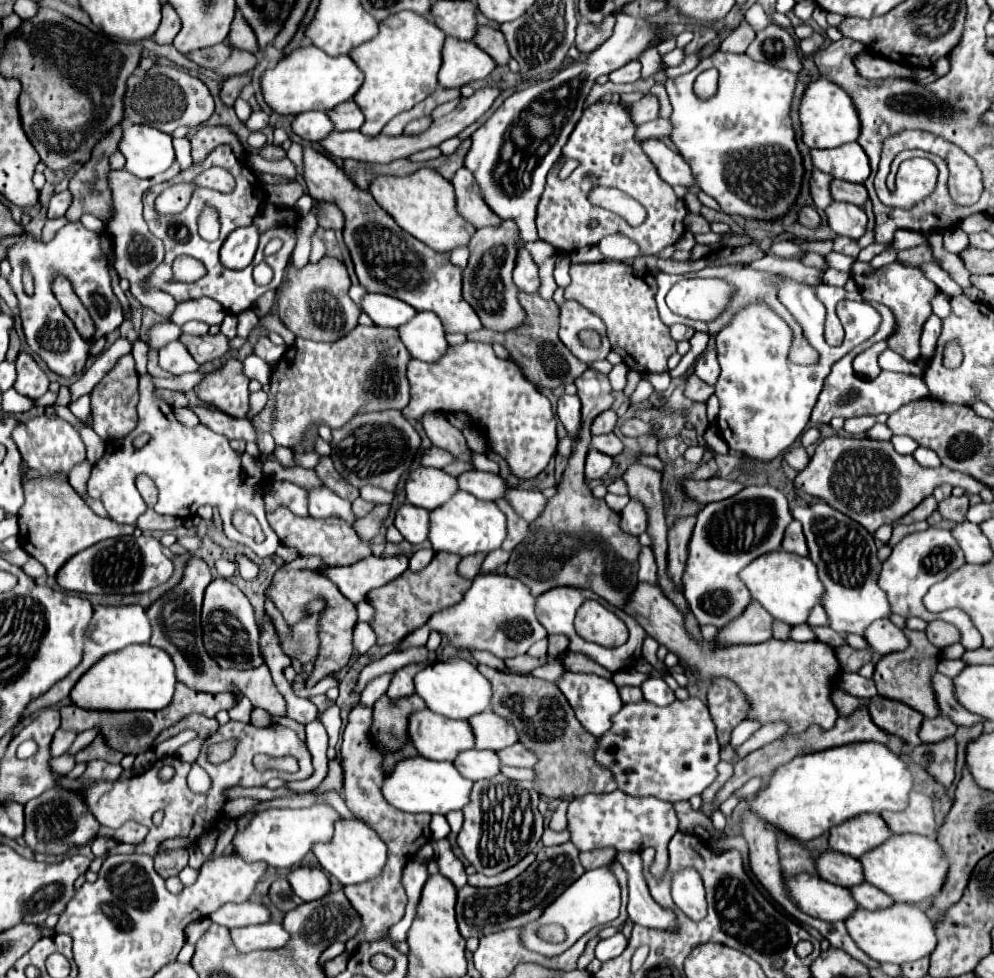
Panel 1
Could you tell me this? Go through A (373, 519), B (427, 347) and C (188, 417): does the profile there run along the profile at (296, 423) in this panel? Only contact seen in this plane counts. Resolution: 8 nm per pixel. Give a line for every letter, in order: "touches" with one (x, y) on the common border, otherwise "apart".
A: apart
B: touches (402, 343)
C: apart

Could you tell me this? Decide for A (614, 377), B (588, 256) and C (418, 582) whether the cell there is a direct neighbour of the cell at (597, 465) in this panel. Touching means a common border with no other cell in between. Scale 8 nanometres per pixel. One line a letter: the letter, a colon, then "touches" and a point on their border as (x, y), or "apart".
A: apart
B: apart
C: apart

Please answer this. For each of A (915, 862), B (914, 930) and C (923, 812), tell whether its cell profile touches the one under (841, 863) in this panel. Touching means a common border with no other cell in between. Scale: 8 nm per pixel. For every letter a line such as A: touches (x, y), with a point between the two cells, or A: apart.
A: touches (862, 870)
B: apart
C: apart

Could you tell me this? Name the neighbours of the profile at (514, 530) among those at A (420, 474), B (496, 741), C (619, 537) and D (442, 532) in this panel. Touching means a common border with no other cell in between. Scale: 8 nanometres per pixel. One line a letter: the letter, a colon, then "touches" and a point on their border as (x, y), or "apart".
A: apart
B: apart
C: touches (524, 538)
D: touches (506, 522)

